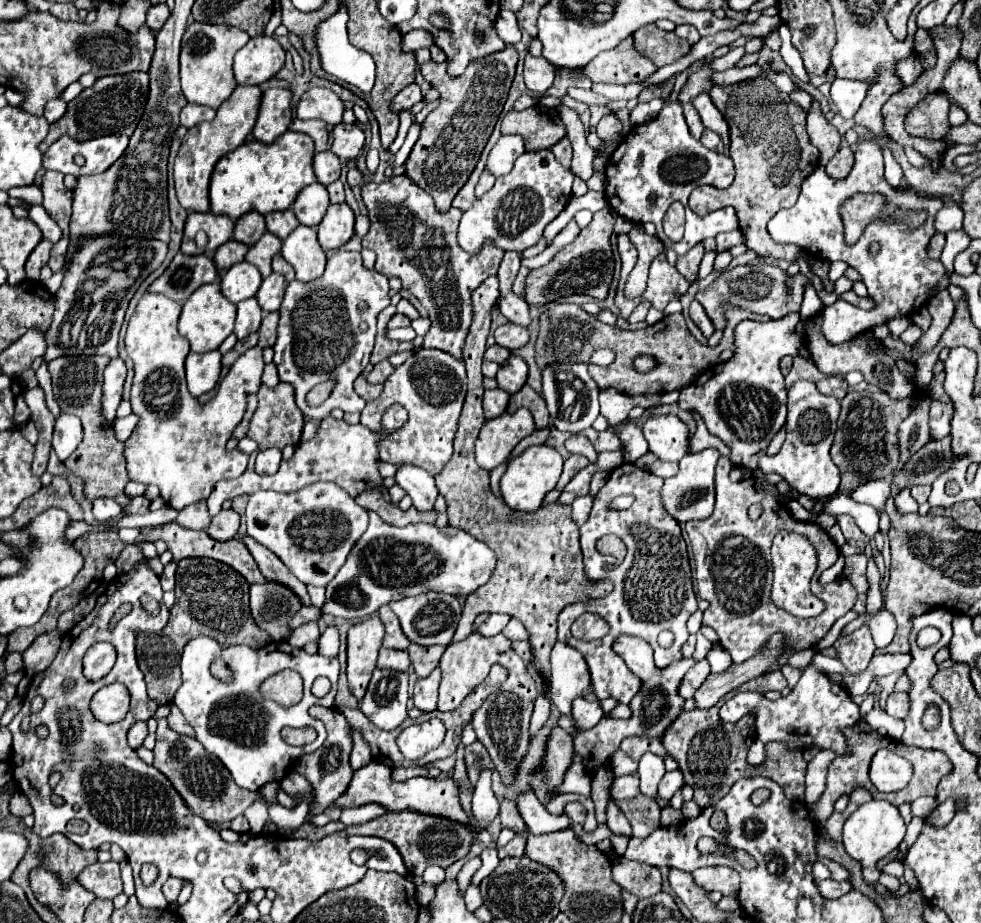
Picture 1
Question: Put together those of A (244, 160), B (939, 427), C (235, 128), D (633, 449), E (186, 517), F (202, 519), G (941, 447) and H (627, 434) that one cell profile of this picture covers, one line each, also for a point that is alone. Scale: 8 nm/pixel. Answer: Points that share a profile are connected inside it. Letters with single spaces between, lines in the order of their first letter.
A
B
C
D H
E F
G

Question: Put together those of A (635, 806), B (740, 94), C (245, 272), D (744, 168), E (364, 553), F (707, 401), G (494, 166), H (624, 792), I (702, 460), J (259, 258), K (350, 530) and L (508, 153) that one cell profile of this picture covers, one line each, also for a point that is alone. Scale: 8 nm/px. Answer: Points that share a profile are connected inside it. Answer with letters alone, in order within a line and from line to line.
A
B D
C
E
F
G L
H
I
J
K

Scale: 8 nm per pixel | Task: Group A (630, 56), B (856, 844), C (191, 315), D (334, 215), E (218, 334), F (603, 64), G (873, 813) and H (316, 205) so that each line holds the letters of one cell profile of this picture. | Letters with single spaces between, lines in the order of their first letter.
A F
B G
C E
D
H

